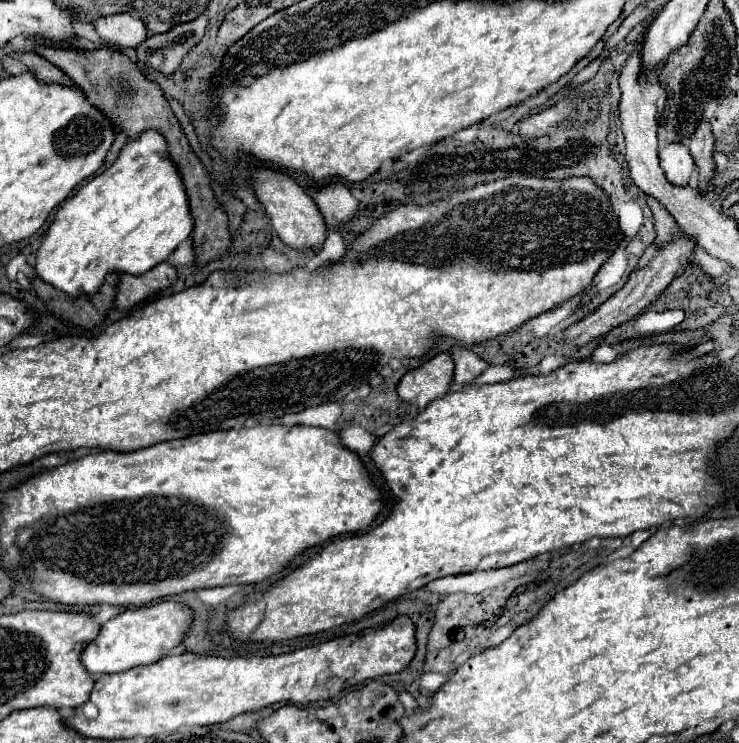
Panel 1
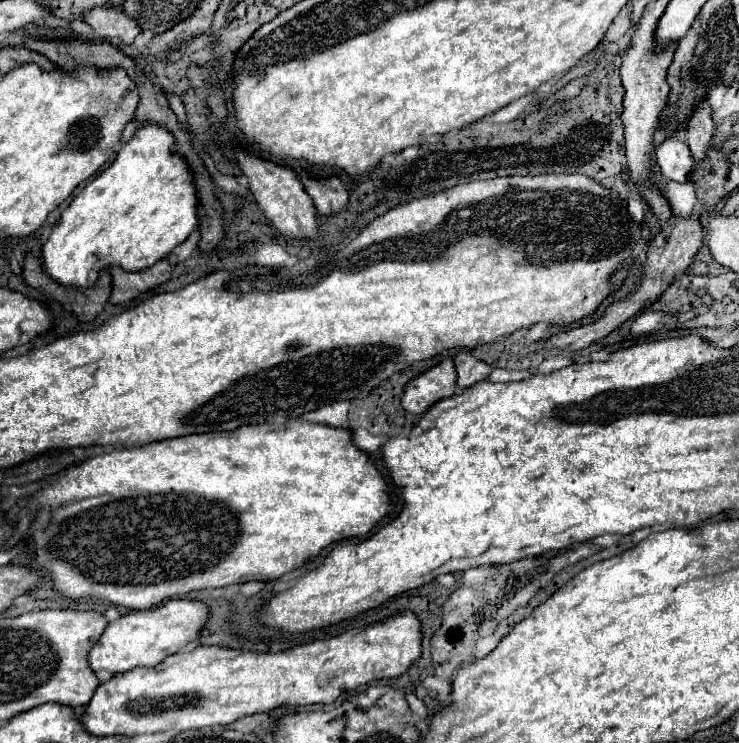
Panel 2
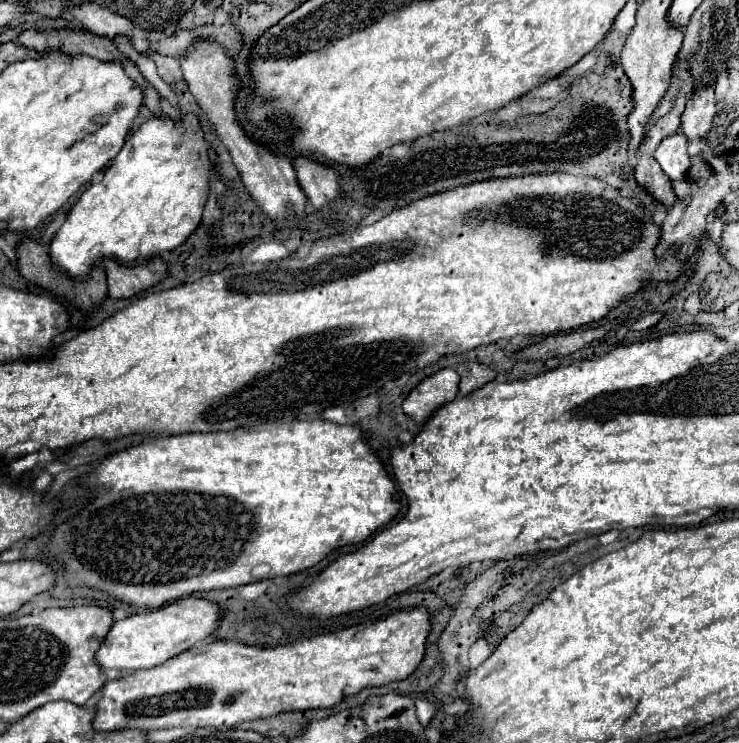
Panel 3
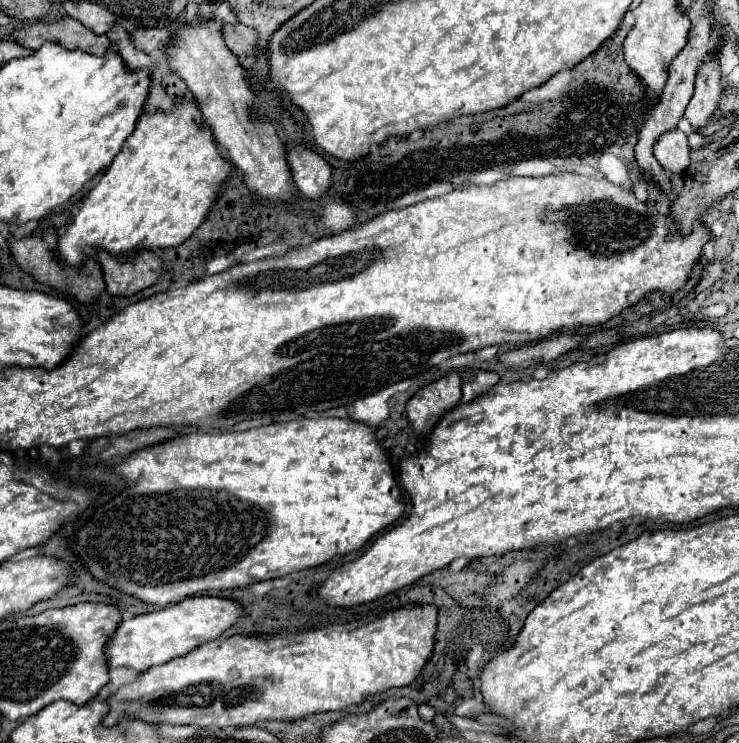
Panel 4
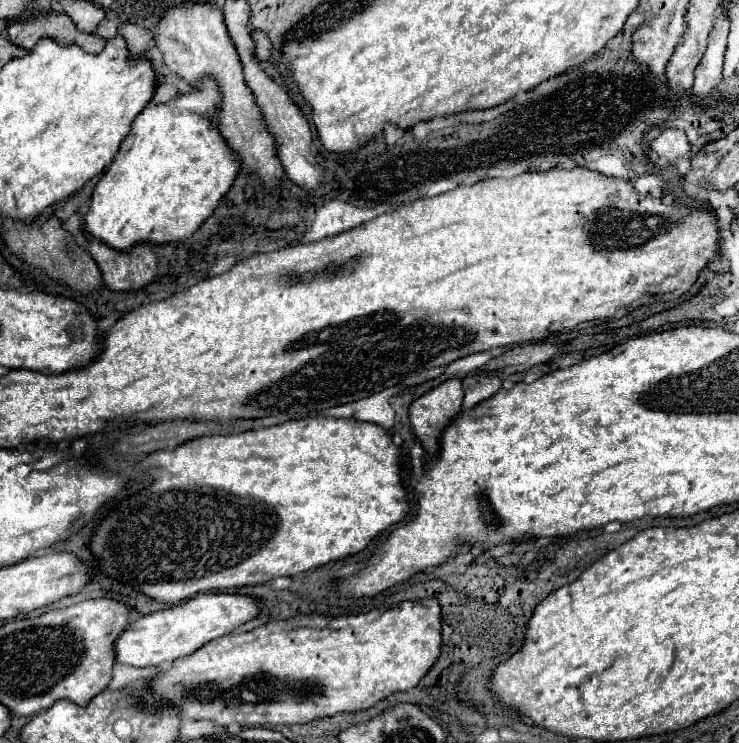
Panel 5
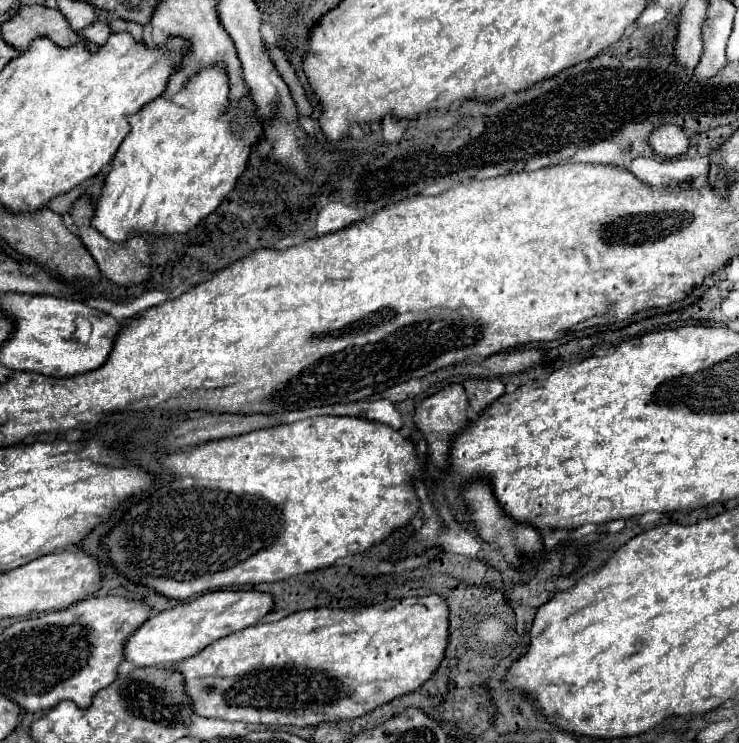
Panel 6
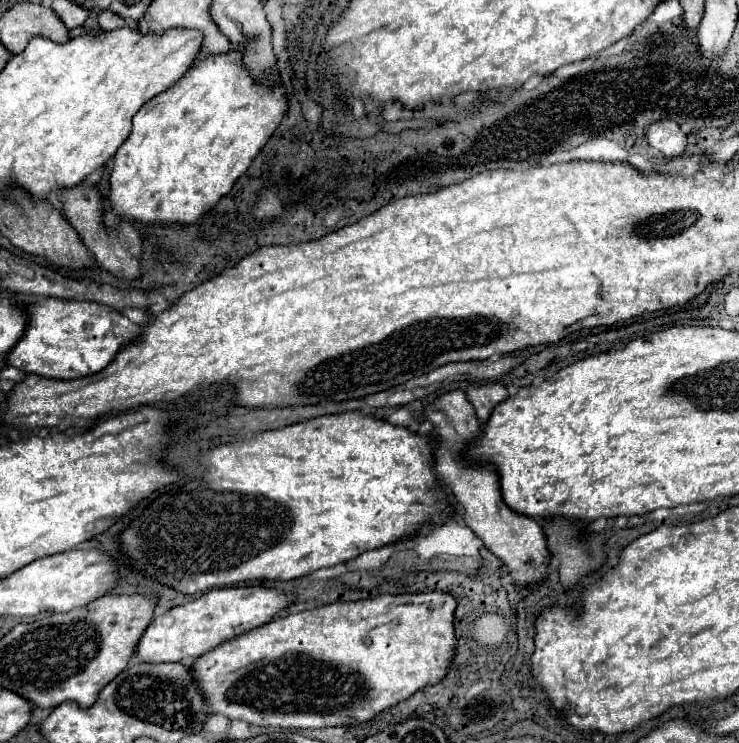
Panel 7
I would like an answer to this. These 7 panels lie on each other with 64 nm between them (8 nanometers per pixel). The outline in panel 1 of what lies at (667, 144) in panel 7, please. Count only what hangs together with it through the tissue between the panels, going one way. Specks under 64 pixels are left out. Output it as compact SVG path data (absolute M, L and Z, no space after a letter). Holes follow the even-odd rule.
M668 144L658 152L658 156L668 182L674 186L688 186L690 176L696 168L688 148L684 144Z

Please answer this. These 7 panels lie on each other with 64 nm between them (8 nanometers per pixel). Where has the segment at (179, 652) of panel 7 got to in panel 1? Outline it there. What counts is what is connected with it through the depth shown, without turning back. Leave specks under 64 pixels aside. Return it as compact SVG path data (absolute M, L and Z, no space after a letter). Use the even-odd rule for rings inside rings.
M156 602L150 606L140 606L124 610L110 618L96 640L92 640L82 652L82 664L90 674L112 674L124 672L140 664L152 664L168 650L176 648L192 620L190 608L176 602Z

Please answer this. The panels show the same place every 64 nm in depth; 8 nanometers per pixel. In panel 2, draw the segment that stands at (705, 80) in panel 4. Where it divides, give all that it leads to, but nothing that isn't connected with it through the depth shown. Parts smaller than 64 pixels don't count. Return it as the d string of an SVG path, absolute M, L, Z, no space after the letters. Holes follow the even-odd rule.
M704 102L704 106L700 106L696 114L692 114L692 122L688 122L688 130L686 130L688 146L696 162L706 160L708 148L712 144L712 134L714 134L714 122L710 114L710 106Z

